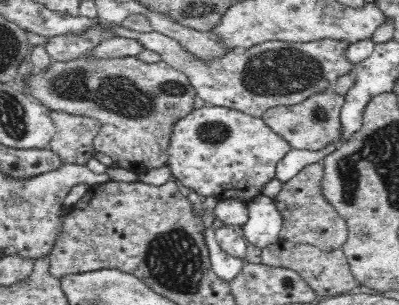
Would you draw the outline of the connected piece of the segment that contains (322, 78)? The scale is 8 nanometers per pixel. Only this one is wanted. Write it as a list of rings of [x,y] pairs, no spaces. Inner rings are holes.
[[[122,25],[116,27],[117,36],[140,41],[145,50],[160,53],[163,61],[181,70],[196,90],[196,95],[206,104],[229,107],[258,118],[263,118],[270,108],[295,105],[332,88],[339,77],[345,76],[345,73],[355,67],[344,55],[345,47],[350,44],[345,40],[321,38],[301,44],[264,41],[240,52],[228,52],[224,57],[217,57],[215,60],[197,60],[197,57],[186,52],[180,43],[171,37],[155,31],[140,33]]]

